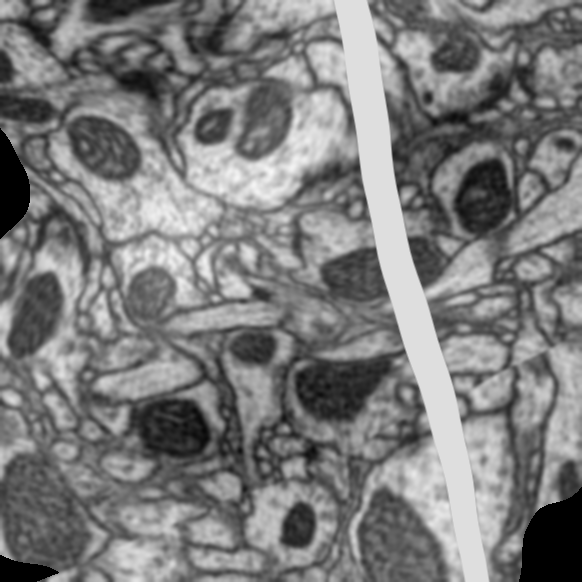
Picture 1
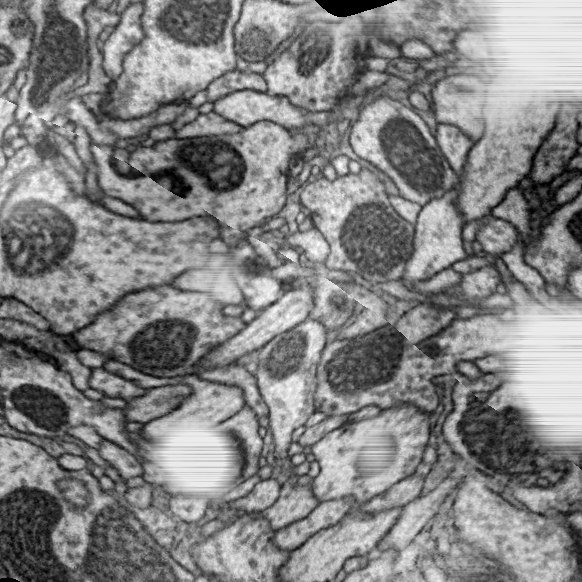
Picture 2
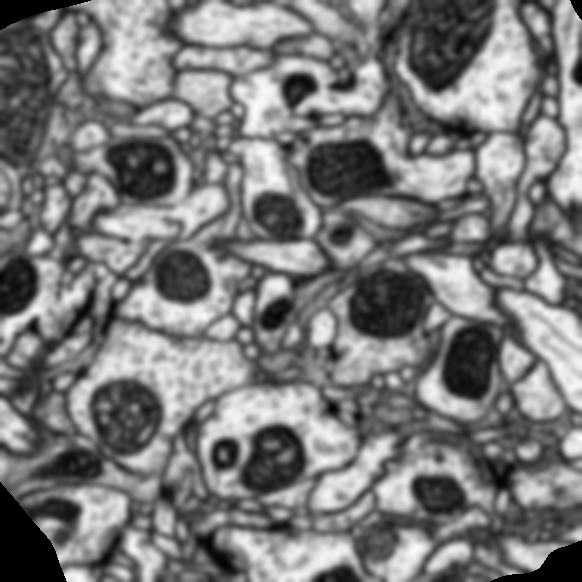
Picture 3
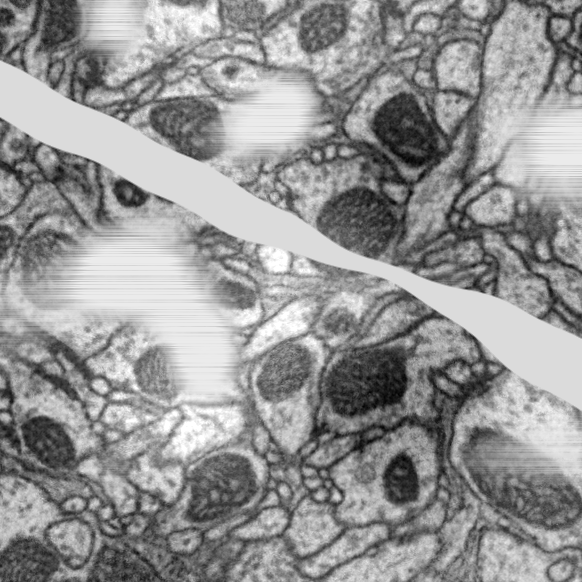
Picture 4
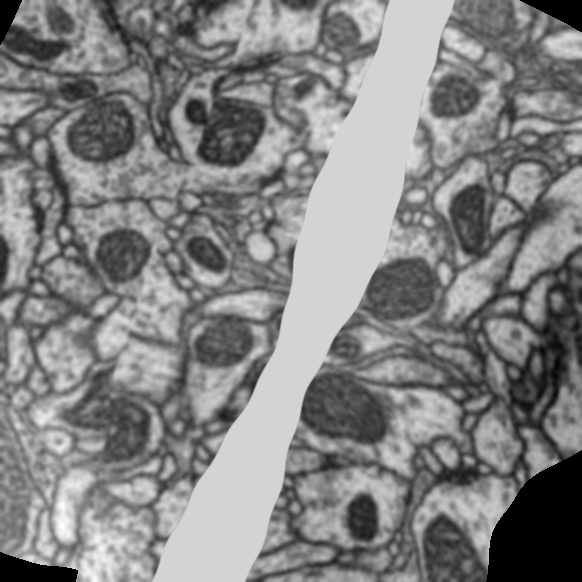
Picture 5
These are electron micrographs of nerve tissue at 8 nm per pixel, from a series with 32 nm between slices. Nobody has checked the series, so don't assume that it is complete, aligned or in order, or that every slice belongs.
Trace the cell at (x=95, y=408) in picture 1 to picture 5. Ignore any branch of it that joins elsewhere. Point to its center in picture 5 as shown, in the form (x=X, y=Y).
(x=58, y=350)

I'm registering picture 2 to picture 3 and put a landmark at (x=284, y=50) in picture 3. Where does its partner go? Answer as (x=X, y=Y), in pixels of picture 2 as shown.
(x=373, y=499)

